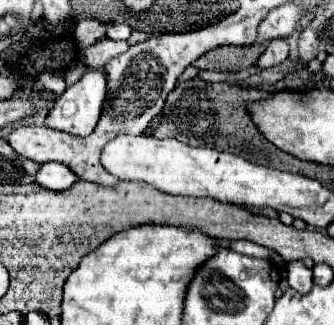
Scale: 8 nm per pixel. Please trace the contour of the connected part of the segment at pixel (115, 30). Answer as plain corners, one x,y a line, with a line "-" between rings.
114,22
106,24
106,36
110,40
128,40
130,32
132,32
132,28
126,24
114,24

